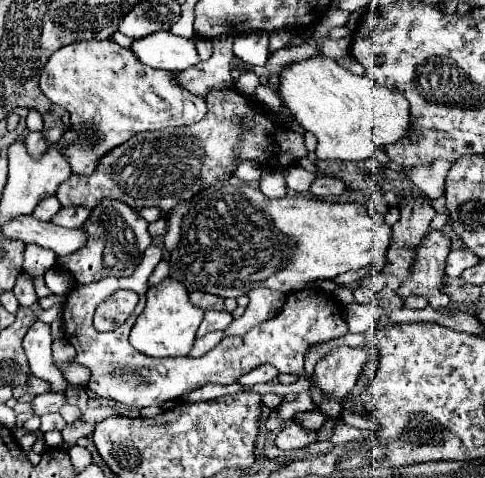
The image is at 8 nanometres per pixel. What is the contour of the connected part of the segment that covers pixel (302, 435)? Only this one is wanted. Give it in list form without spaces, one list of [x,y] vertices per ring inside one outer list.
[[[286,423],[286,427],[276,435],[276,445],[282,451],[296,451],[316,441],[318,431],[308,431],[300,423]]]

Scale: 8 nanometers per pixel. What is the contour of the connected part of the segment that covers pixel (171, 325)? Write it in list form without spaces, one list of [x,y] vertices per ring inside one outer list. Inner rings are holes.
[[[166,277],[158,285],[150,287],[146,293],[146,309],[142,311],[142,315],[136,319],[132,327],[130,343],[138,351],[148,353],[150,357],[190,355],[190,349],[196,339],[196,331],[204,319],[204,311],[192,305],[188,295],[190,295],[188,289],[172,277]]]

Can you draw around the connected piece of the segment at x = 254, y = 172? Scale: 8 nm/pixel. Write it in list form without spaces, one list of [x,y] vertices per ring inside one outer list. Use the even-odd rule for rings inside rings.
[[[244,161],[238,169],[236,169],[236,177],[244,183],[250,183],[250,181],[258,181],[260,179],[260,173],[262,173],[262,167],[256,165],[256,163],[250,163],[250,161]]]

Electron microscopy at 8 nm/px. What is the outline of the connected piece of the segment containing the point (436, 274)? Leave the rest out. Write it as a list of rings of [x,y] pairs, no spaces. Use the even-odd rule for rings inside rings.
[[[430,229],[422,247],[418,249],[416,267],[408,279],[398,287],[396,295],[406,299],[410,295],[422,295],[428,299],[428,305],[442,309],[450,305],[448,295],[442,291],[444,279],[444,261],[450,253],[450,239],[436,229]]]

